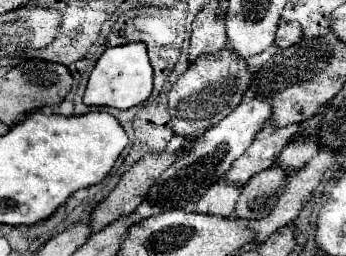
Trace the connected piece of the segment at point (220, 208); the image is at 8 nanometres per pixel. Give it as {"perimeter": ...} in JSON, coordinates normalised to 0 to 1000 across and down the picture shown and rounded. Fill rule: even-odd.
{"perimeter":[[[642,695],[595,742],[595,758],[572,781],[561,828],[566,836],[618,836],[642,852],[665,852],[676,828],[676,797],[694,766],[694,727],[653,727]]]}

